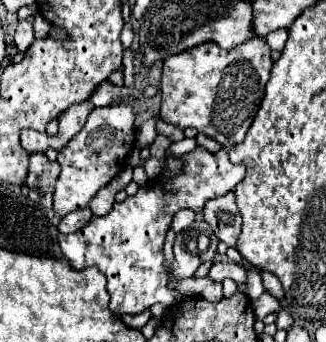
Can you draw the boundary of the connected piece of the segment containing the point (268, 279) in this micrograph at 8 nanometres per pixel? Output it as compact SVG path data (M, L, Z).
M263 271L261 273L261 278L264 288L267 292L269 292L277 299L281 299L284 297L284 290L282 284L275 275L272 275L267 271Z

